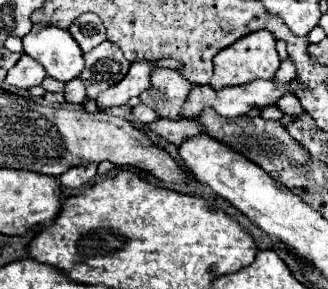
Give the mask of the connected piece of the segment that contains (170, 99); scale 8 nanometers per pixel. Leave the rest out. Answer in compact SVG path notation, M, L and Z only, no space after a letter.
M159 68L159 88L149 88L139 98L143 104L151 106L159 118L181 120L183 94L191 94L193 88L195 84L185 80L177 70Z

